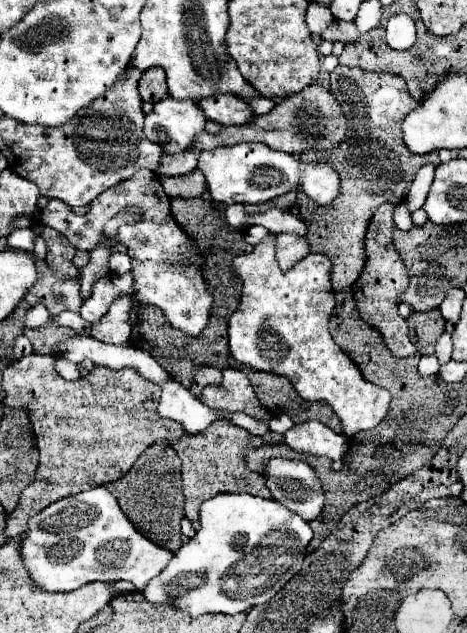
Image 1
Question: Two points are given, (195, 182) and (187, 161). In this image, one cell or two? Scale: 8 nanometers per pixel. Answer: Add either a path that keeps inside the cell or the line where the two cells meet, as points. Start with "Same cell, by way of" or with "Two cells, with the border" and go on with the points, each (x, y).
Two cells, with the border (159, 176), (182, 177), (183, 175), (187, 175), (187, 173), (191, 173), (191, 171), (194, 171), (197, 168)

